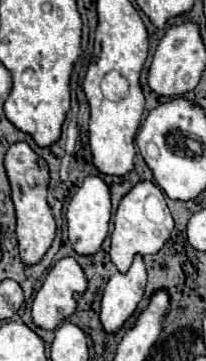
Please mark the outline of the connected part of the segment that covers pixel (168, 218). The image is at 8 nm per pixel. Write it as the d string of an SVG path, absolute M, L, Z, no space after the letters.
M147 180L137 182L119 202L117 214L115 214L115 228L111 234L111 260L113 264L121 270L127 272L127 268L131 266L131 260L135 256L135 252L147 256L147 254L157 254L163 244L169 240L173 230L173 216L165 204L165 196L163 190Z

